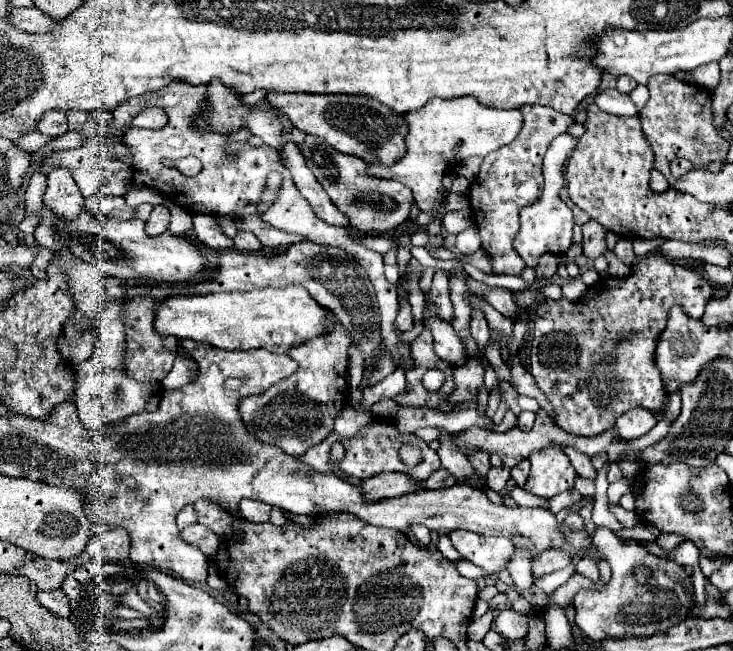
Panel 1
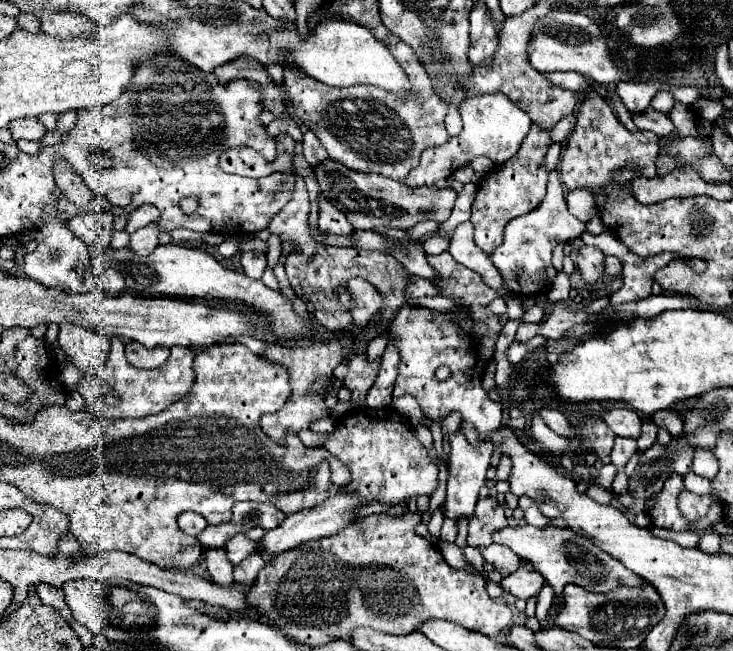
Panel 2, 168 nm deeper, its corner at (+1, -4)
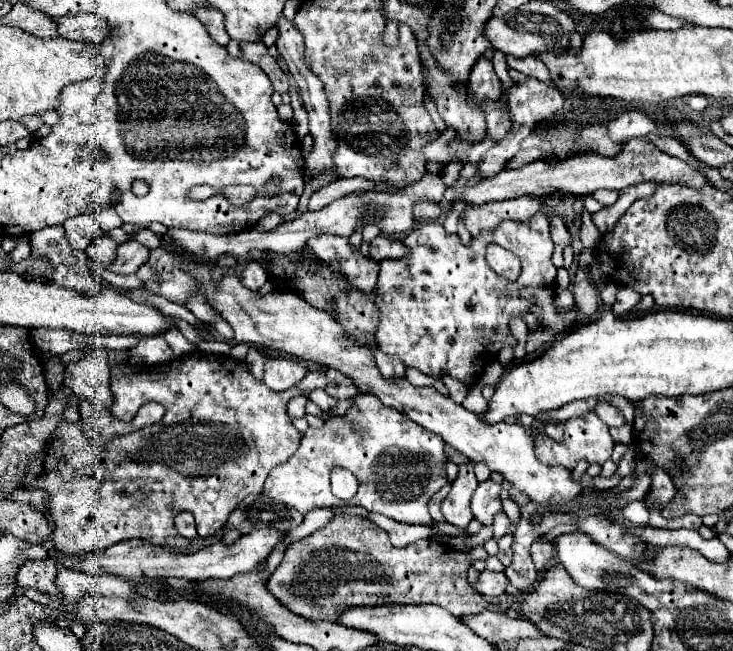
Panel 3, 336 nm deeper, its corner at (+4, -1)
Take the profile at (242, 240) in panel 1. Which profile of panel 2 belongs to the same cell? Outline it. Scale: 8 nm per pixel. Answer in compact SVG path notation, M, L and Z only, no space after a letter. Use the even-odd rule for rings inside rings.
M243 252L241 254L241 266L245 270L247 276L251 278L261 278L265 266L267 266L267 260L265 260L265 252Z

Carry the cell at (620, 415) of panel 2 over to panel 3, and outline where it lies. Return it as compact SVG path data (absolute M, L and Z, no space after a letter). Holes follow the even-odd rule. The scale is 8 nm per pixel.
M600 401L596 407L594 407L594 413L608 425L608 427L620 427L626 423L624 415L614 407L610 405L608 401Z

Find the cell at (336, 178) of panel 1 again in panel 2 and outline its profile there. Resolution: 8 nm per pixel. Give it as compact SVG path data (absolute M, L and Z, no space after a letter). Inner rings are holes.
M331 158L317 164L313 172L323 196L327 196L331 204L345 212L347 220L357 230L375 230L377 226L407 230L419 222L419 212L423 212L423 208L435 208L433 220L445 222L453 210L457 194L453 188L407 188L403 182L391 180L381 174L357 172Z

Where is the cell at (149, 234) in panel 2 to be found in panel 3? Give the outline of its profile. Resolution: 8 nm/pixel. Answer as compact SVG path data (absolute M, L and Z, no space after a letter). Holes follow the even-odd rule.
M130 239L130 241L126 241L126 243L122 243L122 245L118 247L116 259L108 265L108 269L110 269L112 273L130 275L130 273L136 273L136 269L138 269L140 265L144 265L146 259L148 259L148 249L146 249L142 243Z

